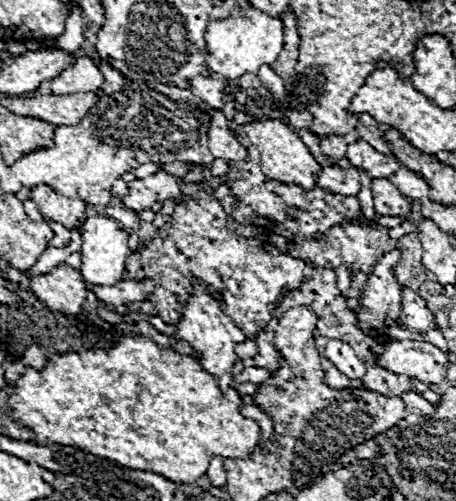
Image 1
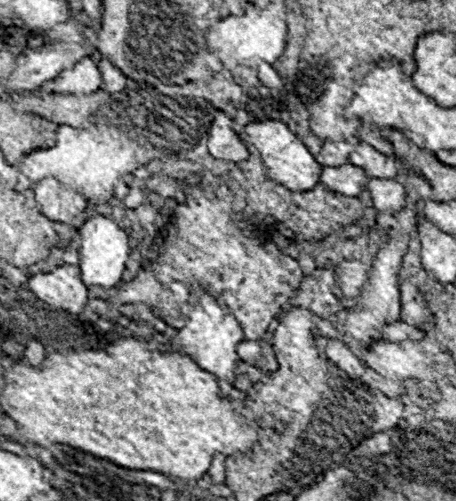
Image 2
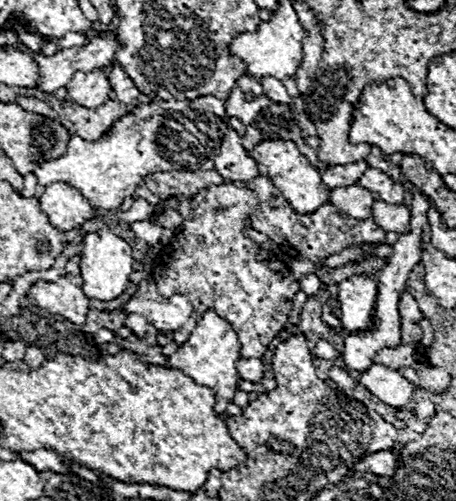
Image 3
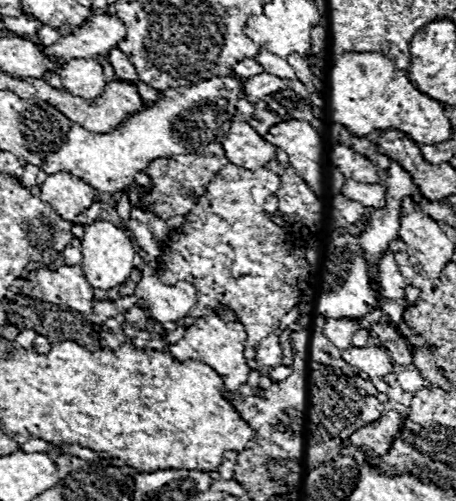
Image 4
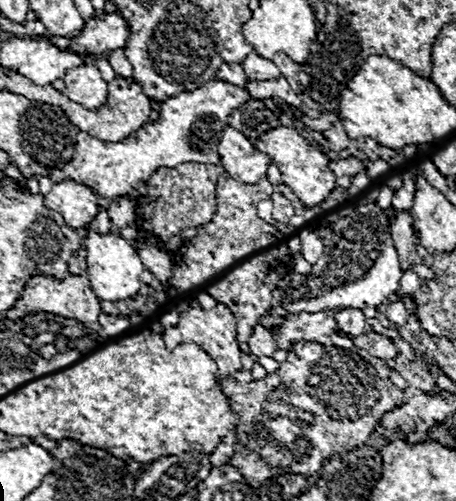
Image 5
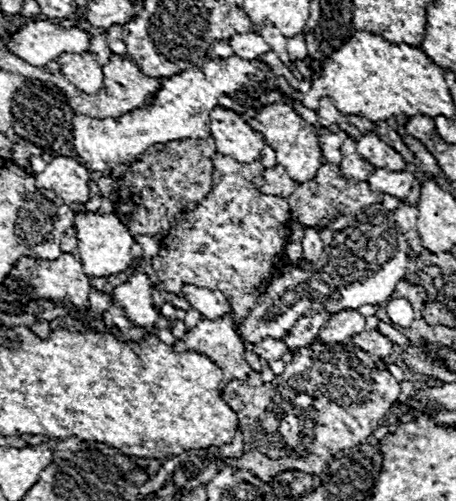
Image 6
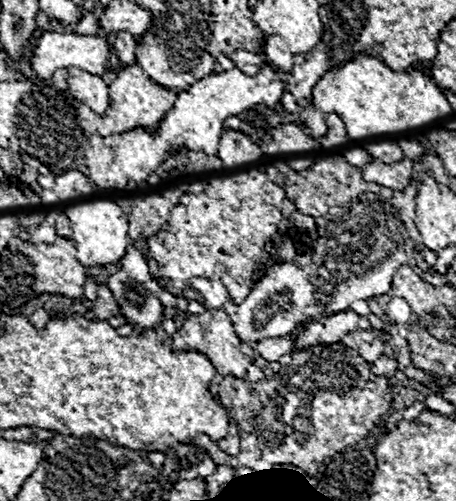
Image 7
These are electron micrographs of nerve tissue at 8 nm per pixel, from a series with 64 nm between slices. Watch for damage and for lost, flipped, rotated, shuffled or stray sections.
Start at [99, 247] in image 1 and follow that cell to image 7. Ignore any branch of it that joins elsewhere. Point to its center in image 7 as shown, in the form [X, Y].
[100, 231]

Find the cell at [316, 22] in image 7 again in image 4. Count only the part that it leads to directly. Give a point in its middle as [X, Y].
[286, 26]

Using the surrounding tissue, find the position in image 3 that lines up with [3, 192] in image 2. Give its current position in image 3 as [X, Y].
[9, 199]

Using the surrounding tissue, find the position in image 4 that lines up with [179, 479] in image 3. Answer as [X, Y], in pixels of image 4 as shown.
[192, 464]

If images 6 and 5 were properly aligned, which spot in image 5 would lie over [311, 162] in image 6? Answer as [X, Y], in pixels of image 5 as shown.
[320, 186]

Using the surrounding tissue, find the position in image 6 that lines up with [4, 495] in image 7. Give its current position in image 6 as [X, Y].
[10, 500]

